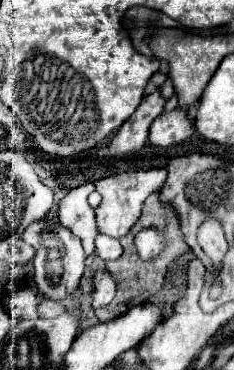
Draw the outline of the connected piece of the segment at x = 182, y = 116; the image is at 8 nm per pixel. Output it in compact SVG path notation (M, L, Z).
M175 108L157 116L149 130L149 140L155 146L173 146L185 142L195 134L193 120L189 118L187 108Z

